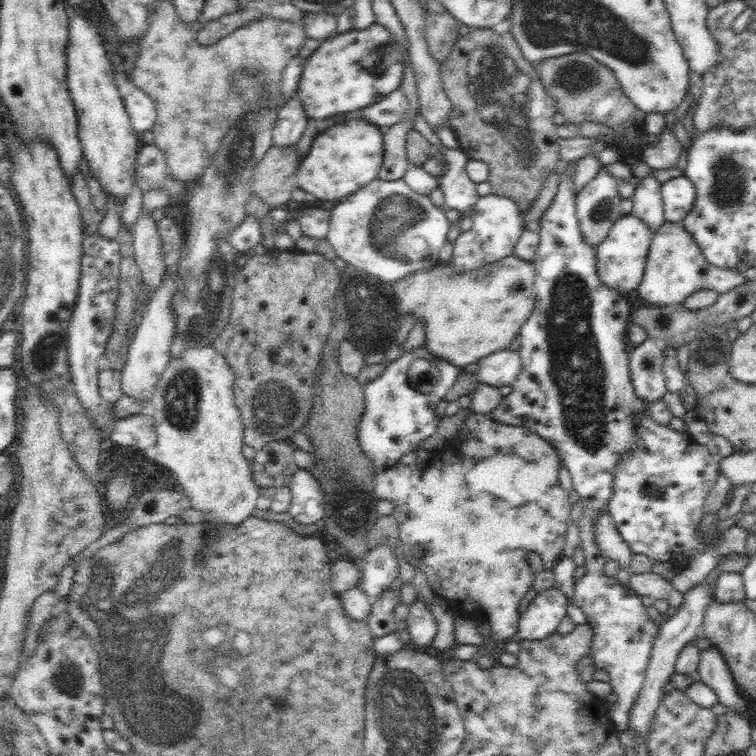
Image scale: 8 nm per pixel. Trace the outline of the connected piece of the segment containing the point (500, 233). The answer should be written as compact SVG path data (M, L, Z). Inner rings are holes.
M493 193L481 196L474 205L470 226L464 228L452 243L451 264L454 273L474 271L511 256L524 229L523 214L515 200Z

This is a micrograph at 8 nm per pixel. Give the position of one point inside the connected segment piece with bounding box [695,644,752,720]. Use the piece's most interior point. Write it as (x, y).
(712, 669)

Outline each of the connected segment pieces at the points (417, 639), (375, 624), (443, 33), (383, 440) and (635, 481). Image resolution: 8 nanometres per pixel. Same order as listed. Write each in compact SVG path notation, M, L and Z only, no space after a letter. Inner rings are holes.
M417 598L408 606L409 613L405 622L411 636L411 642L418 646L430 644L436 636L438 623L426 601Z
M390 588L384 590L372 602L370 614L364 621L374 638L380 638L396 630L398 619L395 616L395 608L401 603L400 600L399 594Z
M446 11L446 14L440 14L432 22L426 18L426 22L427 35L425 38L429 44L429 52L441 66L442 63L446 62L446 58L450 56L455 42L461 37L457 29L458 20Z
M418 322L403 343L405 353L385 365L383 373L363 387L365 409L357 426L357 439L359 446L378 469L396 464L403 454L418 448L418 444L422 440L436 431L442 432L438 428L441 419L437 417L435 408L445 399L448 390L453 388L454 382L460 374L460 368L450 361L430 353L424 345L425 339L424 324ZM416 358L431 360L441 372L438 385L428 393L422 393L408 384L407 370Z
M646 409L643 413L636 413L634 416L634 432L635 432L635 445L633 446L633 449L631 451L628 451L624 456L621 456L618 459L618 462L616 463L615 469L614 469L614 480L613 480L613 489L612 489L612 496L610 497L609 503L607 504L607 512L610 513L610 516L613 516L613 521L614 524L616 525L616 529L618 529L618 533L620 533L620 535L622 536L622 539L624 539L624 541L626 541L626 543L628 543L628 546L631 548L630 553L636 553L636 554L645 554L646 556L648 556L648 558L650 558L651 560L653 560L655 563L661 563L661 562L669 562L670 564L672 564L672 566L676 569L676 571L680 572L683 571L684 569L686 569L689 566L689 562L691 561L691 559L688 557L690 556L690 553L694 551L695 553L701 553L702 551L704 551L705 549L707 549L709 546L710 548L714 548L714 546L716 546L716 548L718 548L717 553L721 556L721 560L723 561L729 554L732 553L736 553L739 555L746 555L747 556L747 548L746 548L746 542L748 539L748 535L749 535L749 531L746 529L746 526L744 524L741 523L736 523L734 525L734 527L724 531L721 534L721 538L719 538L719 534L715 534L712 535L712 539L710 540L709 544L707 547L704 547L704 534L705 532L700 531L698 525L700 524L700 521L702 520L704 514L704 505L705 505L705 498L707 497L707 494L710 492L710 490L712 490L712 488L714 488L714 485L716 484L716 481L718 480L719 477L719 473L720 473L720 466L719 466L719 461L718 458L714 457L710 451L708 451L708 447L704 446L704 445L700 445L692 435L690 435L689 432L678 432L675 431L669 424L660 424L657 420L654 420L652 418L652 416L650 416L650 411L649 409Z

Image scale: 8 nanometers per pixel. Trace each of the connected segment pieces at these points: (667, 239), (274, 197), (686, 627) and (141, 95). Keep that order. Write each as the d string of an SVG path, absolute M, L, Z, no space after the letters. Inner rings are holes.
M664 221L653 233L644 276L637 291L642 300L666 306L684 304L688 296L700 289L713 289L722 295L746 282L743 273L736 269L710 265L683 223Z
M272 145L259 160L251 178L253 196L262 197L272 208L285 207L295 187L294 176L301 163L296 145Z
M704 581L691 588L685 593L683 603L679 606L678 611L671 617L664 617L662 624L659 626L658 636L651 648L645 679L634 706L630 709L627 722L628 728L636 731L644 742L646 742L646 735L650 733L650 726L656 716L656 709L669 688L670 677L675 673L675 664L680 651L691 642L692 638L699 636L701 633L706 607L713 599L708 589L708 584Z
M140 88L124 89L123 101L138 134L151 130L156 122L155 102Z

